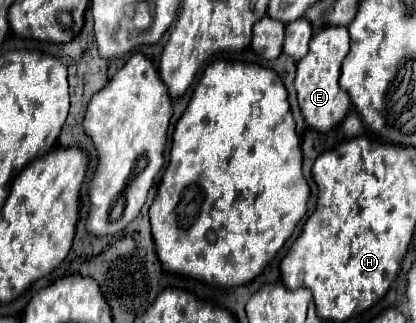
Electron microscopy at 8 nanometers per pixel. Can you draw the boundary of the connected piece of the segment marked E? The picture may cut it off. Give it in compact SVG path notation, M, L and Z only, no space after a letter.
M325 27L319 33L315 33L309 41L309 53L297 61L297 77L295 77L295 89L299 97L299 109L305 119L305 123L315 131L331 131L335 125L339 125L345 115L351 109L349 95L339 85L339 73L341 63L349 53L349 33L347 27Z

